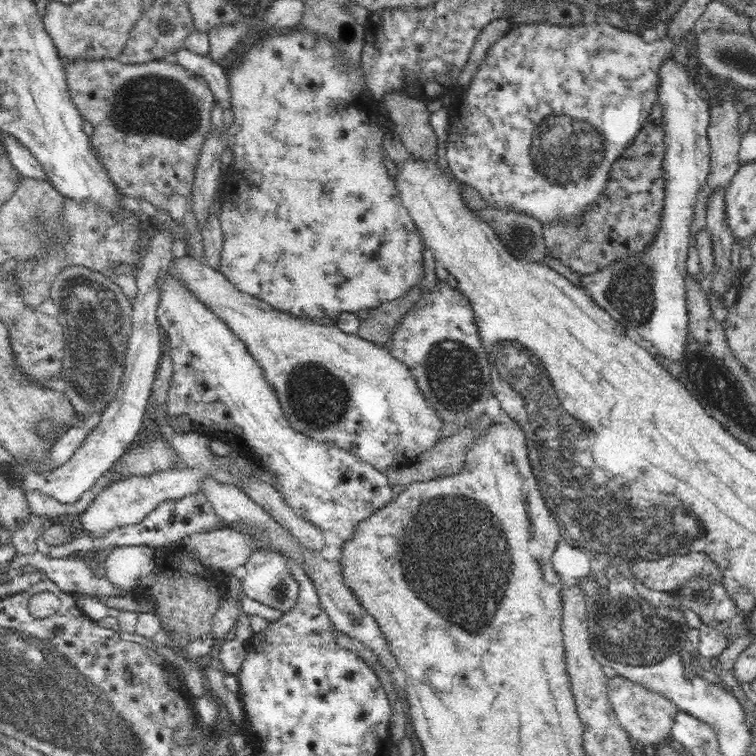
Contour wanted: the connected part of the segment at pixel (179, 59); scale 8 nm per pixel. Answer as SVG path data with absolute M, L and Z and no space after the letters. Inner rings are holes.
M188 48L178 50L174 54L172 62L176 62L178 66L188 68L190 72L202 74L206 78L206 82L210 84L216 102L220 102L220 106L224 110L230 108L230 102L228 102L230 100L230 94L228 94L228 78L226 78L226 72L224 72L224 62L216 62L208 54L206 56L194 54Z

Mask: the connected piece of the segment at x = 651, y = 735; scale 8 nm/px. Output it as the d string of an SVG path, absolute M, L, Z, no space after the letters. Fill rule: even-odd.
M614 676L608 682L608 698L610 698L612 710L614 710L620 726L632 738L632 744L642 748L644 752L656 750L660 744L668 742L674 736L672 730L676 726L678 708L666 696L662 696L662 694L658 694L654 690L648 690L646 686L632 684L624 676Z

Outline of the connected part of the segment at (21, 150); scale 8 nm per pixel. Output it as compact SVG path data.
M4 134L4 136L2 136L2 144L4 144L4 150L6 150L10 162L14 164L14 168L16 168L24 178L48 180L46 174L44 174L44 168L42 168L40 162L34 158L34 154L32 154L24 144L20 144L14 136Z

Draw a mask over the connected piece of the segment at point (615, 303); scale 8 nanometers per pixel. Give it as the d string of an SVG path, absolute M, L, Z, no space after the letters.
M668 58L660 68L660 86L658 86L658 98L662 106L662 132L664 132L664 146L666 156L662 160L664 168L664 214L660 220L660 228L656 230L654 242L644 248L644 252L626 256L622 260L616 260L616 264L608 264L600 272L592 276L584 276L584 288L588 294L596 300L598 306L602 306L614 320L618 320L628 330L636 330L646 342L652 342L652 346L670 360L680 360L688 342L688 304L686 304L686 282L688 282L688 248L690 238L694 236L694 220L696 220L696 206L700 204L700 190L708 186L708 174L712 168L710 160L710 138L708 138L708 126L710 126L710 112L712 102L704 102L700 96L700 90L696 88L694 80L688 78L686 68L680 68L678 64Z

